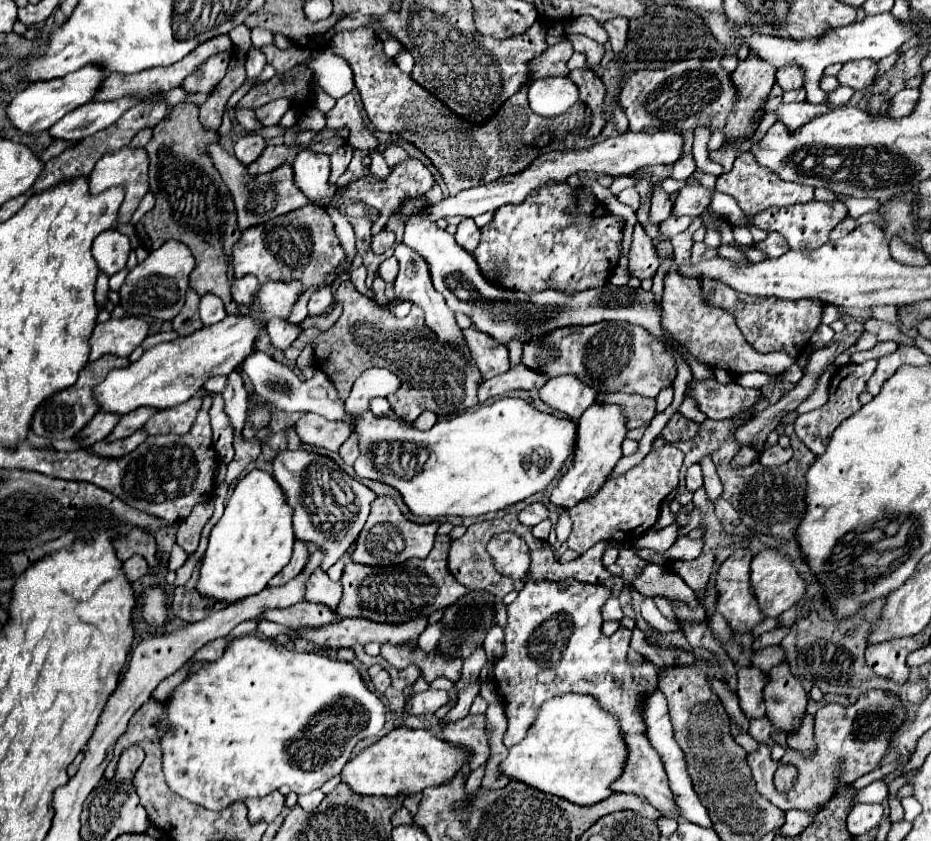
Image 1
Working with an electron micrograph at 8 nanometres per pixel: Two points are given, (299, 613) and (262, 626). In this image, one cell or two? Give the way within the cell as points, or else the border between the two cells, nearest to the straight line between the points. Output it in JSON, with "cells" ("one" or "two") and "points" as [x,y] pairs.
{"cells":"two","points":[[265,618],[266,620],[281,624],[282,626],[286,626],[286,628],[289,628],[290,630],[294,631]]}

